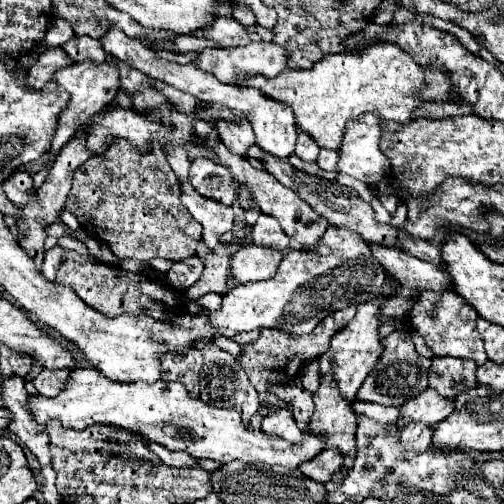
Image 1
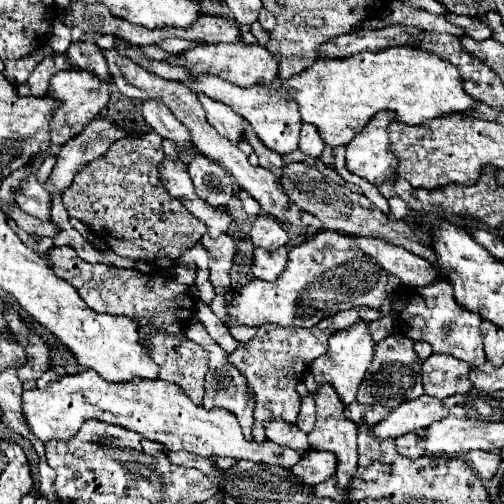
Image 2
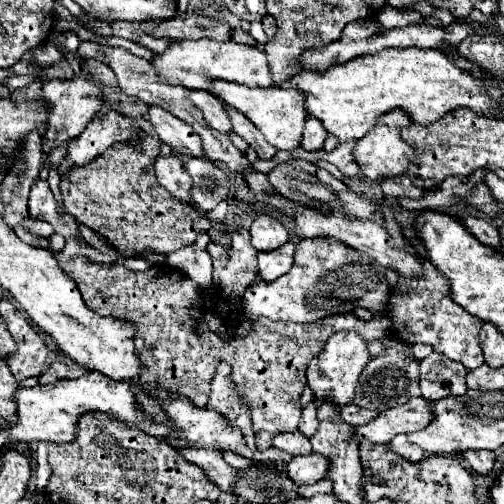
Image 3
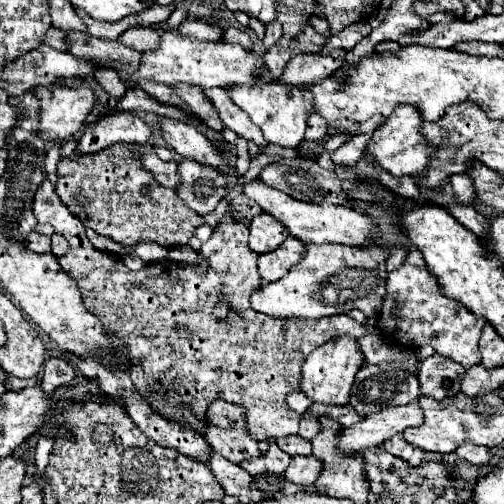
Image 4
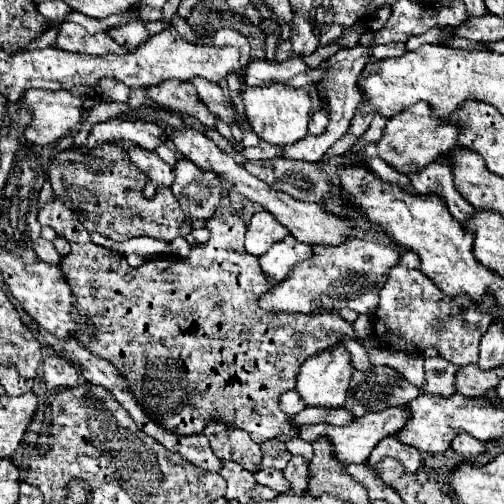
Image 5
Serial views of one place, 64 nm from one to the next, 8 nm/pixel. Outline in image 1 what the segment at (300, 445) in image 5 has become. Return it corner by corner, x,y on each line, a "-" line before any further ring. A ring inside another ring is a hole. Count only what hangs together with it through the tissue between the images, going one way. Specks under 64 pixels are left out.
284,408
284,412
270,412
264,420
262,420
262,430
274,436
282,436
290,442
300,442
302,440
302,432
296,426
292,412
288,412
288,408

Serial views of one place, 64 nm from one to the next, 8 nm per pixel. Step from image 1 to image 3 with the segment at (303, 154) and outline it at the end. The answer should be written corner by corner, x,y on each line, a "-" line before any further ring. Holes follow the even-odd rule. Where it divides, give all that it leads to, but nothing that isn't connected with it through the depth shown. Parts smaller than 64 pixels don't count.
306,120
304,134
302,134
302,148
308,150
308,152
322,150
324,148
324,140
326,140
324,126
318,120

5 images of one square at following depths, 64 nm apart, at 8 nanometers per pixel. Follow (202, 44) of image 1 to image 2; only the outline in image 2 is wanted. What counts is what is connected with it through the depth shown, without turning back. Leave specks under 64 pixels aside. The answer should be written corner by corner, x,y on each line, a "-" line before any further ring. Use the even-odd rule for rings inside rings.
166,38
166,40
160,42
160,46
162,46
166,52
182,52
182,50
194,48
196,42
188,42
188,40
180,40
180,38

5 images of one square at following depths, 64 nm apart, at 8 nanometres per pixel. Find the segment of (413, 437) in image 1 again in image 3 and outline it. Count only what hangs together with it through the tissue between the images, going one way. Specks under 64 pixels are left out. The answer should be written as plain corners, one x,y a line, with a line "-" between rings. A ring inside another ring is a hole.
406,434
392,438
388,446
390,446
396,454
400,454
402,458
406,458
406,460
410,460
410,462
420,462
420,460
424,458
424,450
422,450
420,446
412,444

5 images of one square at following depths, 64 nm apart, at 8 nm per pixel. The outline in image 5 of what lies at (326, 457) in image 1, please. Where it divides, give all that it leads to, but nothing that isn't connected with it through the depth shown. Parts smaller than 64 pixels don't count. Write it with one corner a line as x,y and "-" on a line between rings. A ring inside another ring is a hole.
292,456
288,466
284,468
284,478
292,484
294,492
306,492
308,490
308,480
310,480
310,470
308,462
302,456

